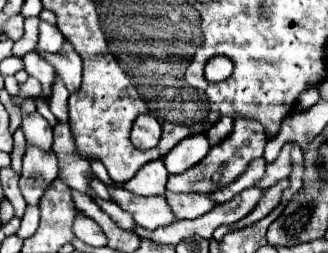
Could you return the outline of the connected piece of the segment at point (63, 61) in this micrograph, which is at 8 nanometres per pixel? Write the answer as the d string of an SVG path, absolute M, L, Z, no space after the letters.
M68 41L64 43L60 53L42 53L42 57L54 65L54 69L58 71L66 89L70 89L74 93L78 89L78 85L82 85L82 59L78 57L78 53L74 51L74 47Z

